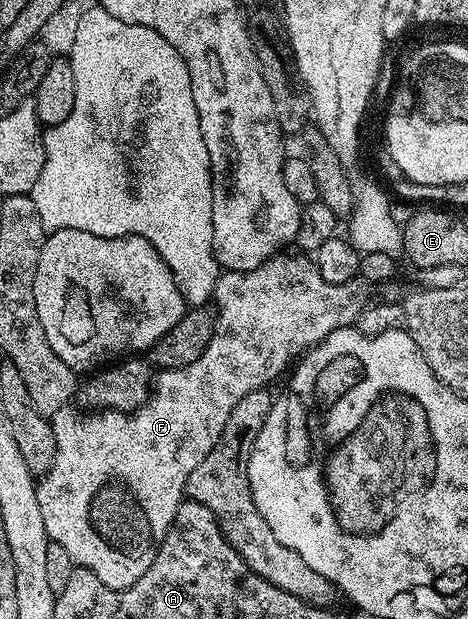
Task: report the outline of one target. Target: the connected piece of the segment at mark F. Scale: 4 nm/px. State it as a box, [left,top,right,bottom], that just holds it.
[36,252,374,590]

